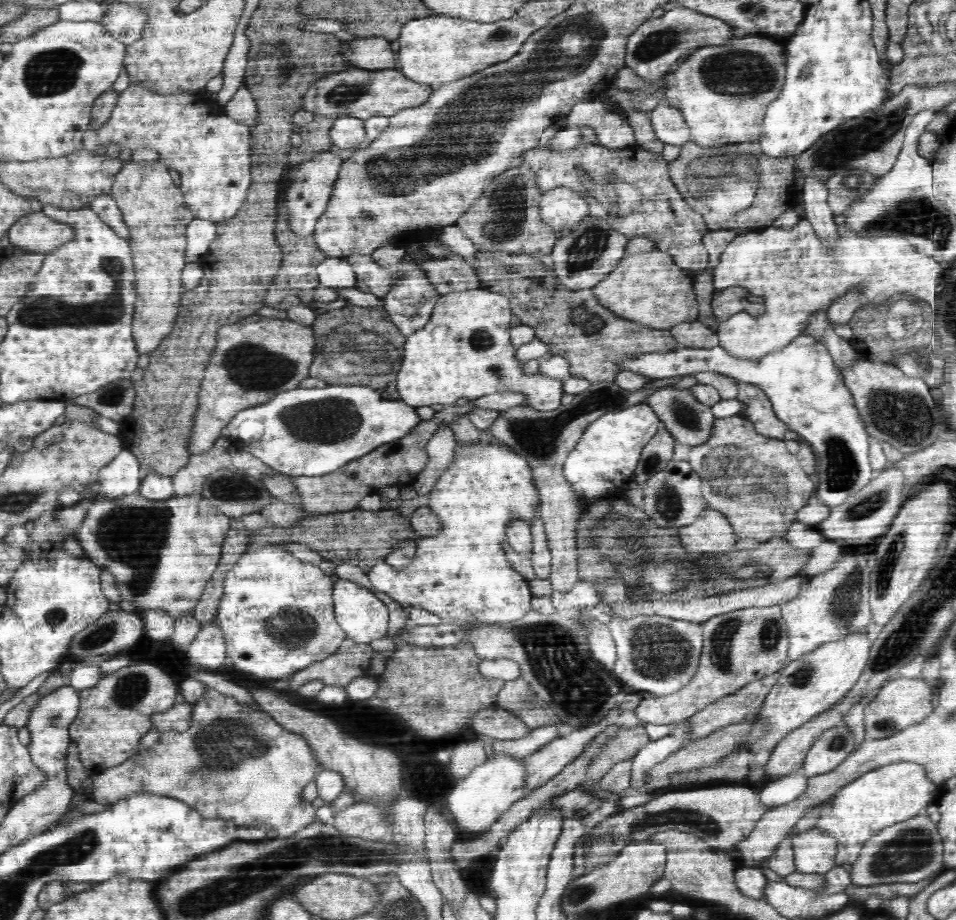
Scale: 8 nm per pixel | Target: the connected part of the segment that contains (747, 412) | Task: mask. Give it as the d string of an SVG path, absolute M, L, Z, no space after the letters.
M736 382L740 392L737 399L744 405L740 415L755 426L758 434L783 440L784 434L789 429L788 425L776 417L770 399L763 389L758 388L757 384Z

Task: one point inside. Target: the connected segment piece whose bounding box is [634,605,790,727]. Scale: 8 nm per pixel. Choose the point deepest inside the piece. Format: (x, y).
(739, 646)

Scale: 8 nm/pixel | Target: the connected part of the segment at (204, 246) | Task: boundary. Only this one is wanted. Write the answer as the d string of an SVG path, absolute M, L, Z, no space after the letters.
M195 217L186 226L185 235L187 239L186 262L200 262L200 258L209 251L210 243L216 238L216 223Z

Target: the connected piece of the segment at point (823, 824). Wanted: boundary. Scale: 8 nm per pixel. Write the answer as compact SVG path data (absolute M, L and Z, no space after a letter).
M910 761L895 762L861 774L819 806L820 818L814 828L836 838L838 854L835 866L852 866L864 844L888 826L916 819L930 803L937 801L938 785L926 776L926 769Z

